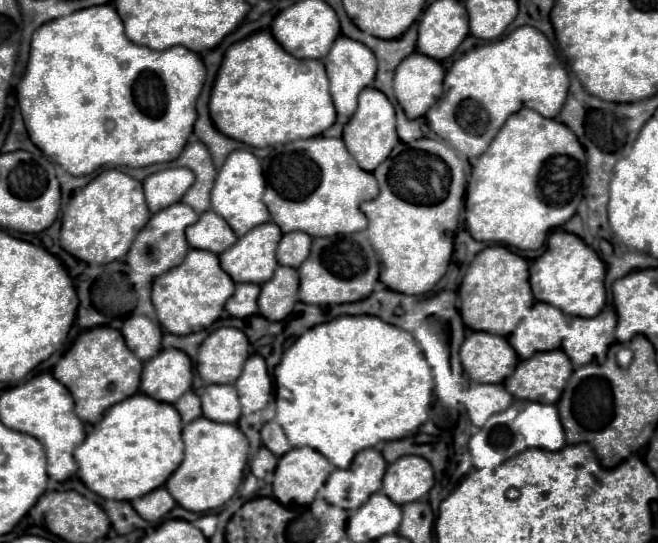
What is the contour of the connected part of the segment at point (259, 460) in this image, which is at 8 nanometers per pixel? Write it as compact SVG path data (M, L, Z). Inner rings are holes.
M261 446L255 454L255 458L251 460L251 472L257 478L267 478L277 466L277 456L273 456L271 450L267 450L265 446Z

